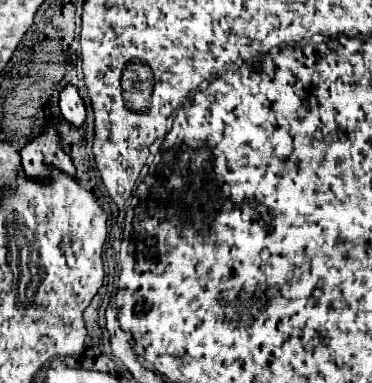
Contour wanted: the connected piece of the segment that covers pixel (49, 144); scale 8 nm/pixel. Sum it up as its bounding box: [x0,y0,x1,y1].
[21,128,75,178]

